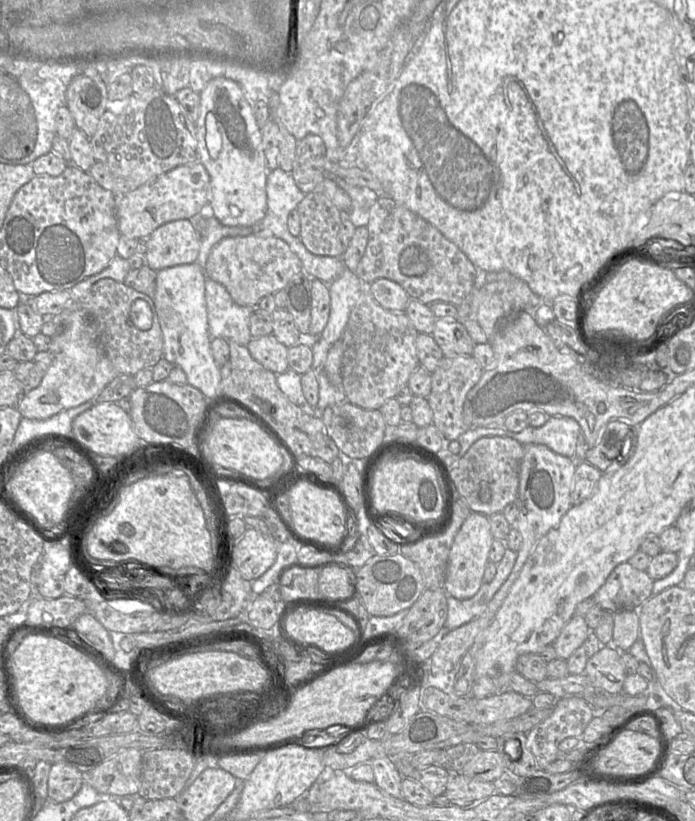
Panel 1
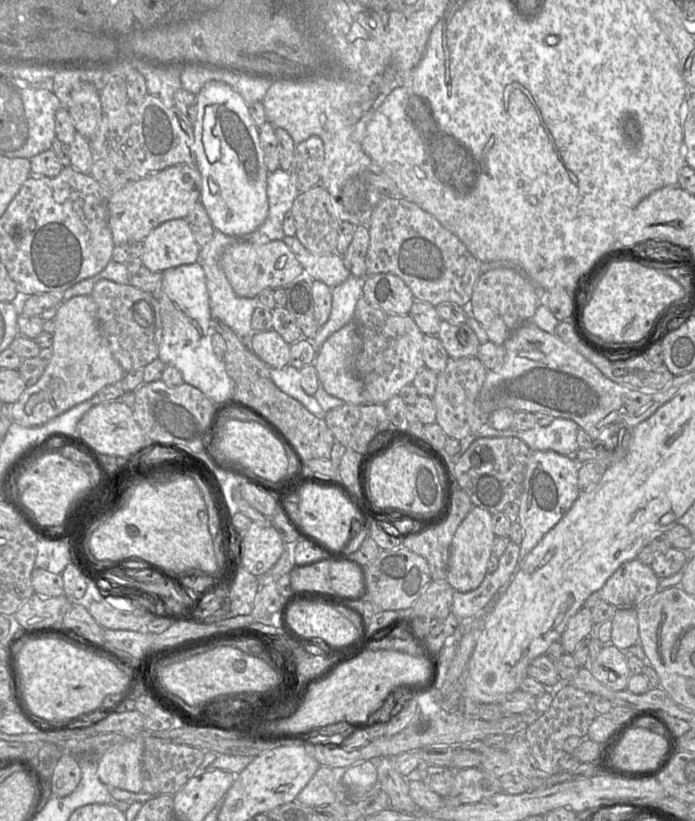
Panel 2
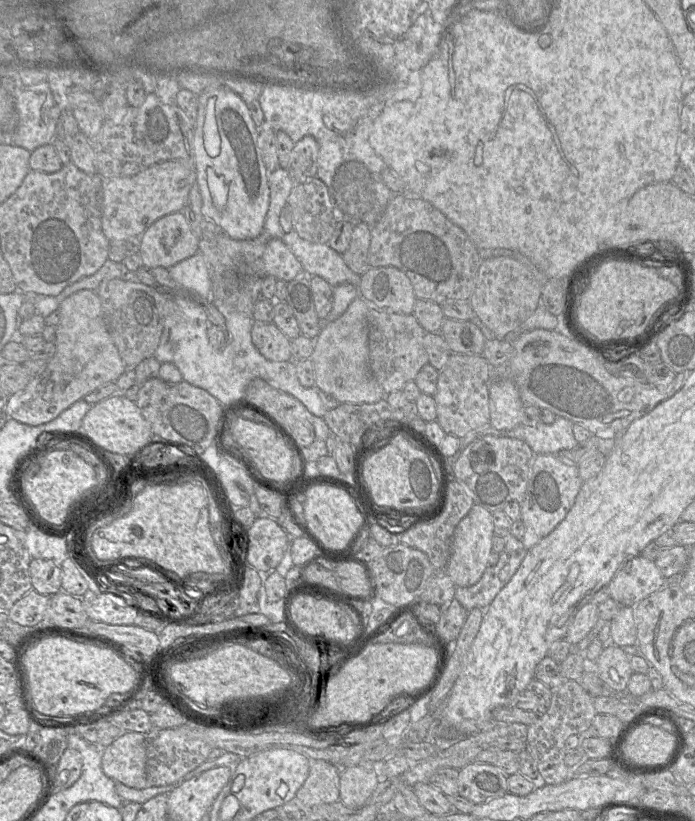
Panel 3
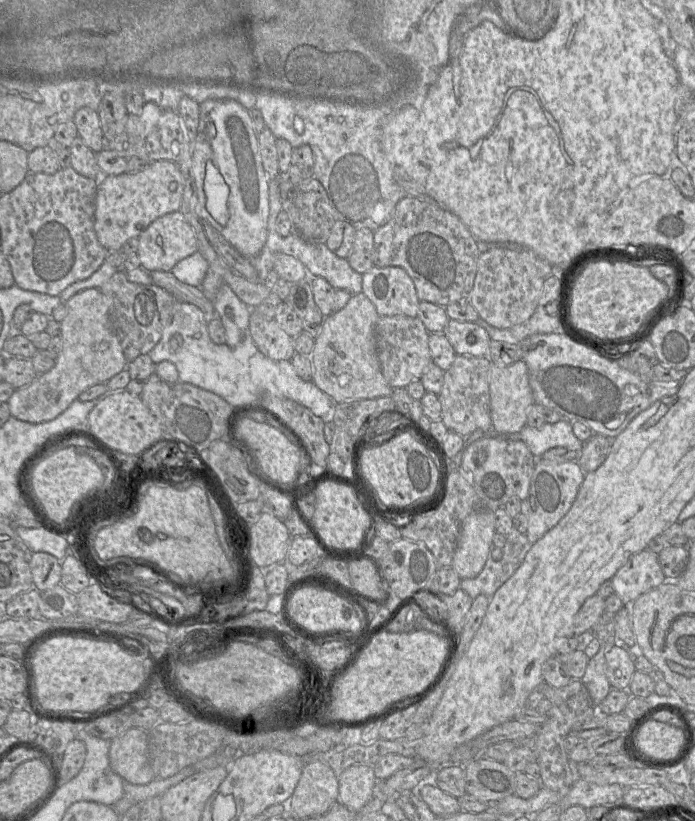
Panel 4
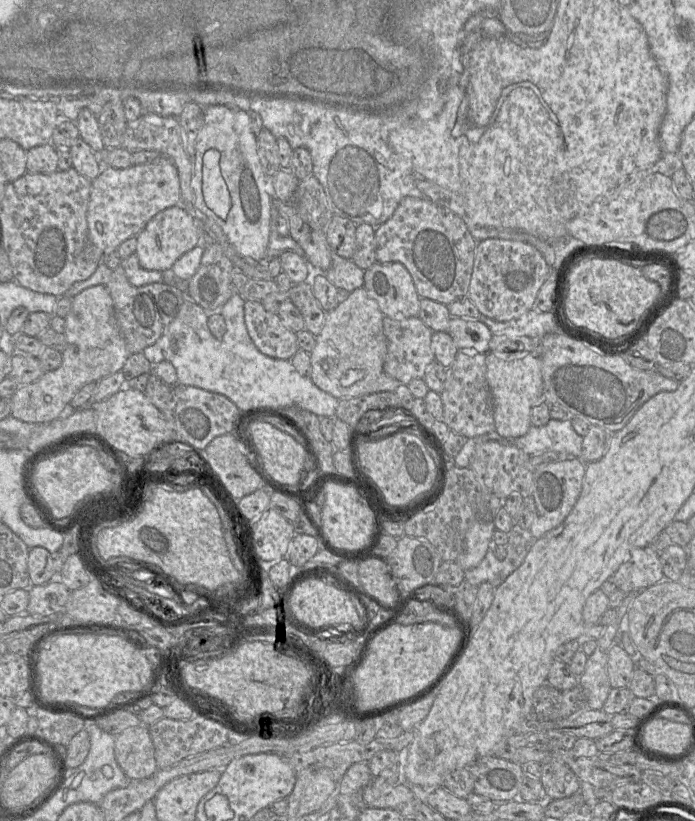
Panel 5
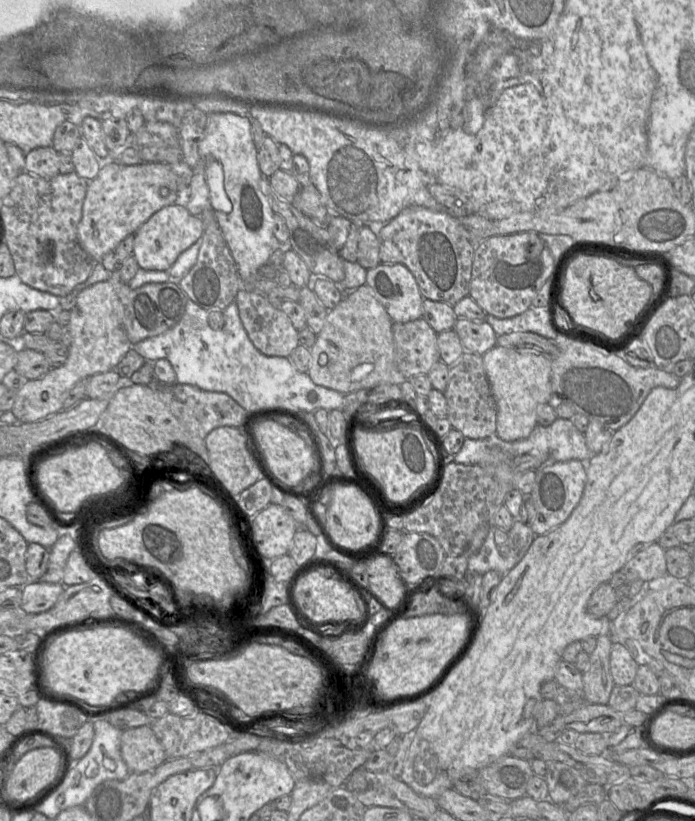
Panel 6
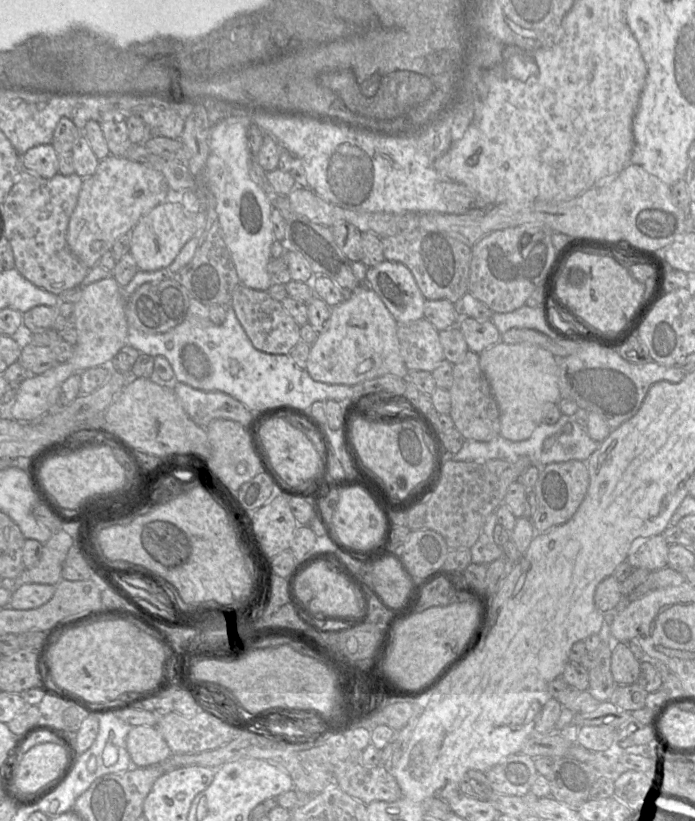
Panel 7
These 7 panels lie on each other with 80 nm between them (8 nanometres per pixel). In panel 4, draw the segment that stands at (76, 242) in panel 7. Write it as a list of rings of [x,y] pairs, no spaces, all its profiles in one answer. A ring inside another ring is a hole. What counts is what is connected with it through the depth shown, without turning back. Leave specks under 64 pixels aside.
[[[155,161],[138,172],[101,176],[98,181],[94,213],[94,229],[101,245],[107,250],[120,249],[130,238],[139,237],[157,218],[167,213],[179,211],[184,186],[185,179],[179,167],[172,161]]]

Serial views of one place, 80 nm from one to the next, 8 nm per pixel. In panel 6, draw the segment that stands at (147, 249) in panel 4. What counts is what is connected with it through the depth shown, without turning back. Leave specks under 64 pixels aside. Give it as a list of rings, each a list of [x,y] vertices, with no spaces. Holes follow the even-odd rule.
[[[168,205],[154,213],[134,234],[133,255],[140,268],[167,271],[180,254],[198,241],[204,231],[201,217],[192,215],[186,207]]]

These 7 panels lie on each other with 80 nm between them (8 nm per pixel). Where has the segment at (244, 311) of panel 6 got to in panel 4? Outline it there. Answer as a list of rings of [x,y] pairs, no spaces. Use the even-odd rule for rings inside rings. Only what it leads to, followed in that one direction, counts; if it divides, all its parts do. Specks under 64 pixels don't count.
[[[251,310],[249,330],[258,350],[273,360],[291,360],[294,356],[294,338],[288,335],[273,319],[266,319]]]

